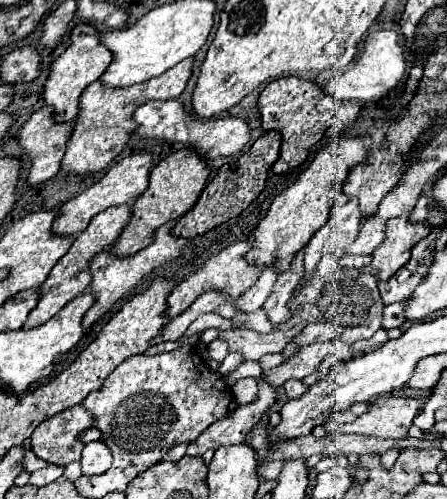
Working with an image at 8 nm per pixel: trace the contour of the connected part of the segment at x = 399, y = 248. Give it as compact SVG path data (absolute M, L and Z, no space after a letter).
M407 216L393 218L387 222L387 238L373 252L373 260L369 266L359 272L375 274L381 282L387 282L399 268L403 268L411 260L411 248L429 236L429 228L423 224L407 224Z

